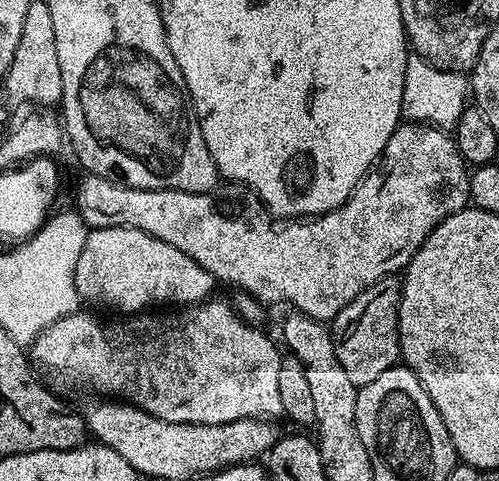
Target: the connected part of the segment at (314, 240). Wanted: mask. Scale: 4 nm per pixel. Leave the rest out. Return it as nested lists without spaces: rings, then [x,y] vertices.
[[[401,124],[390,136],[390,140],[386,144],[383,154],[378,159],[378,168],[373,168],[365,174],[356,186],[356,190],[347,198],[337,210],[331,210],[325,214],[315,215],[307,220],[284,220],[279,223],[280,227],[276,227],[277,223],[272,220],[264,220],[268,222],[247,222],[240,214],[235,214],[228,206],[223,206],[212,194],[199,194],[198,192],[182,192],[181,190],[135,190],[129,186],[122,186],[118,182],[111,182],[105,178],[99,178],[97,174],[85,173],[84,179],[76,186],[76,206],[75,213],[80,215],[80,219],[85,222],[89,228],[110,228],[111,226],[133,226],[142,232],[146,232],[150,236],[154,236],[158,240],[166,240],[166,244],[174,244],[174,248],[186,252],[186,256],[190,256],[190,260],[194,260],[198,264],[202,264],[202,268],[206,268],[206,272],[210,272],[210,276],[216,278],[217,283],[228,286],[237,286],[237,291],[243,292],[256,299],[261,304],[267,302],[285,302],[288,308],[292,310],[301,310],[306,316],[317,318],[319,322],[328,324],[333,318],[338,316],[338,312],[342,312],[342,308],[346,308],[346,304],[350,304],[350,300],[354,300],[354,296],[362,293],[367,286],[374,284],[379,278],[387,278],[395,275],[397,272],[403,271],[408,265],[408,261],[418,252],[418,248],[426,240],[426,236],[430,236],[430,232],[442,220],[446,220],[446,216],[450,216],[454,212],[465,209],[469,205],[468,197],[468,176],[470,170],[463,158],[461,158],[458,148],[456,147],[456,139],[451,133],[445,132],[438,126],[426,126],[423,124]]]

